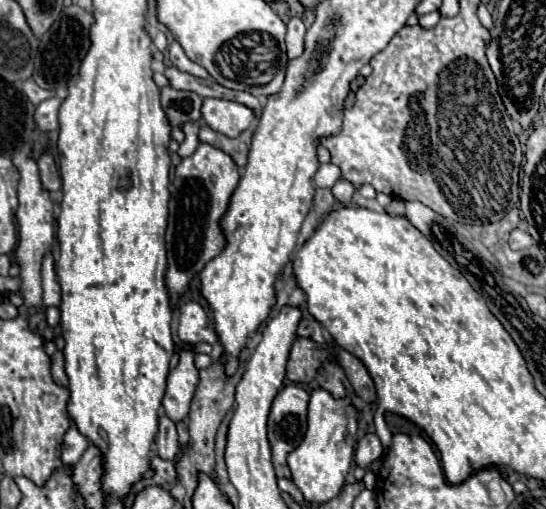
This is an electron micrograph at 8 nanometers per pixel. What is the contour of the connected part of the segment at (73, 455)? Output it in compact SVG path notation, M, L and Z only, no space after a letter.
M72 424L64 434L64 446L62 446L64 466L74 466L82 458L88 444L90 444L88 438L84 438L84 434L80 434L80 430L76 430L76 426Z

